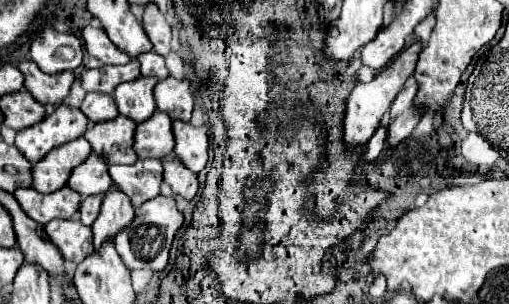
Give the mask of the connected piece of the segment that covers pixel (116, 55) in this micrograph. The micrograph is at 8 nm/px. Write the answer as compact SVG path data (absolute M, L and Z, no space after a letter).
M85 26L83 28L83 38L85 38L85 50L99 58L103 64L127 64L131 62L131 56L119 50L107 36L103 28L95 26Z

